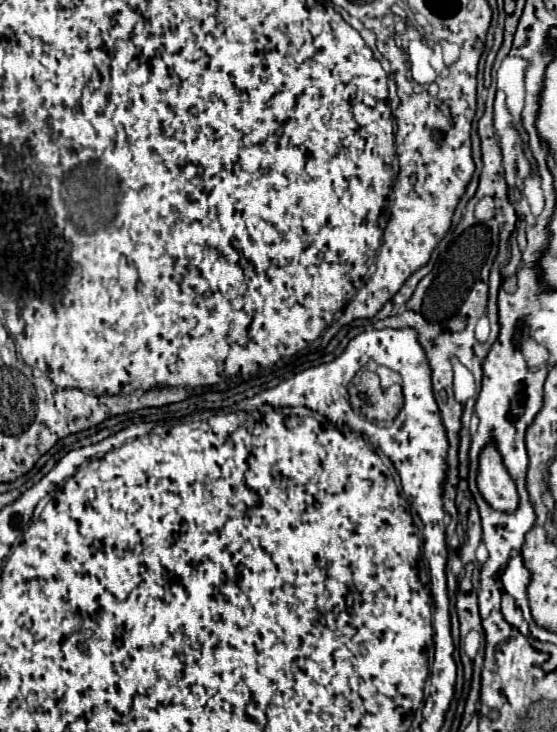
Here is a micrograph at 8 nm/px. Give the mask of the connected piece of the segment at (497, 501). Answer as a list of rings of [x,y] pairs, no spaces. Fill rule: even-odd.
[[[486,448],[482,452],[480,468],[478,468],[478,488],[484,500],[500,512],[514,512],[518,508],[518,492],[514,480],[506,468],[502,468],[502,460],[498,460],[498,452],[494,448]]]

